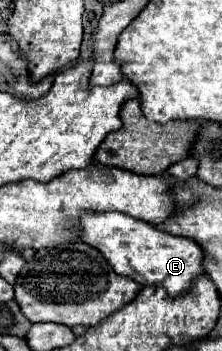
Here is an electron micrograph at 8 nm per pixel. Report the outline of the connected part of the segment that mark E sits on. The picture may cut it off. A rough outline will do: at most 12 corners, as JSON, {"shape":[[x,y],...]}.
{"shape":[[124,213],[82,215],[118,275],[186,293],[204,251]]}

